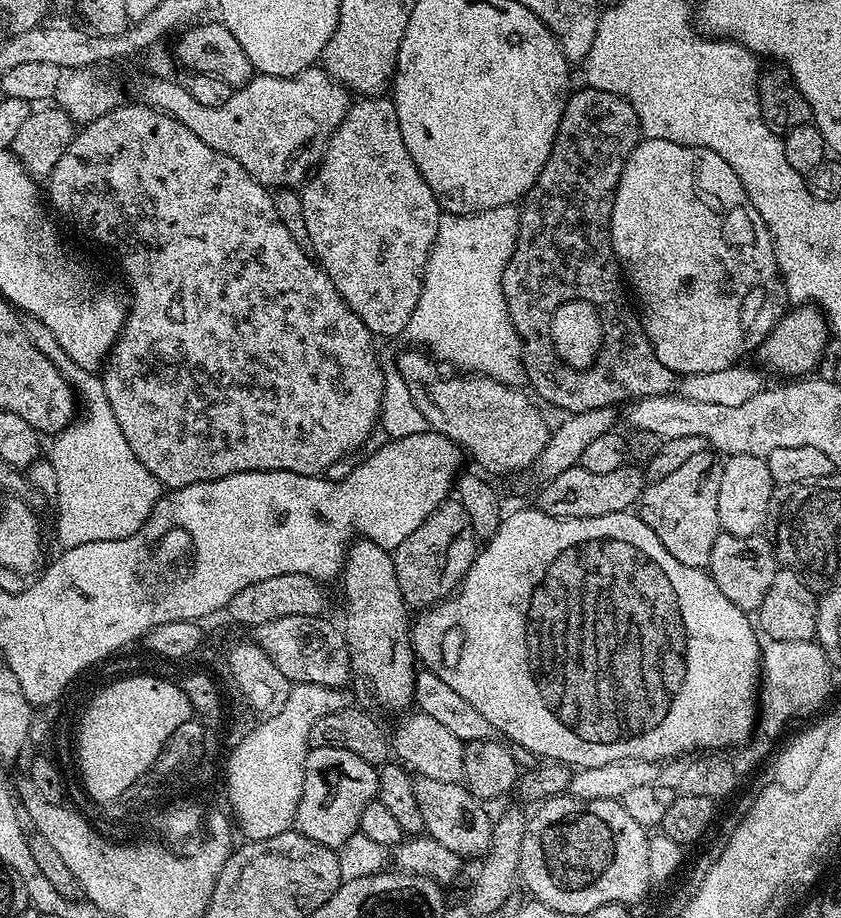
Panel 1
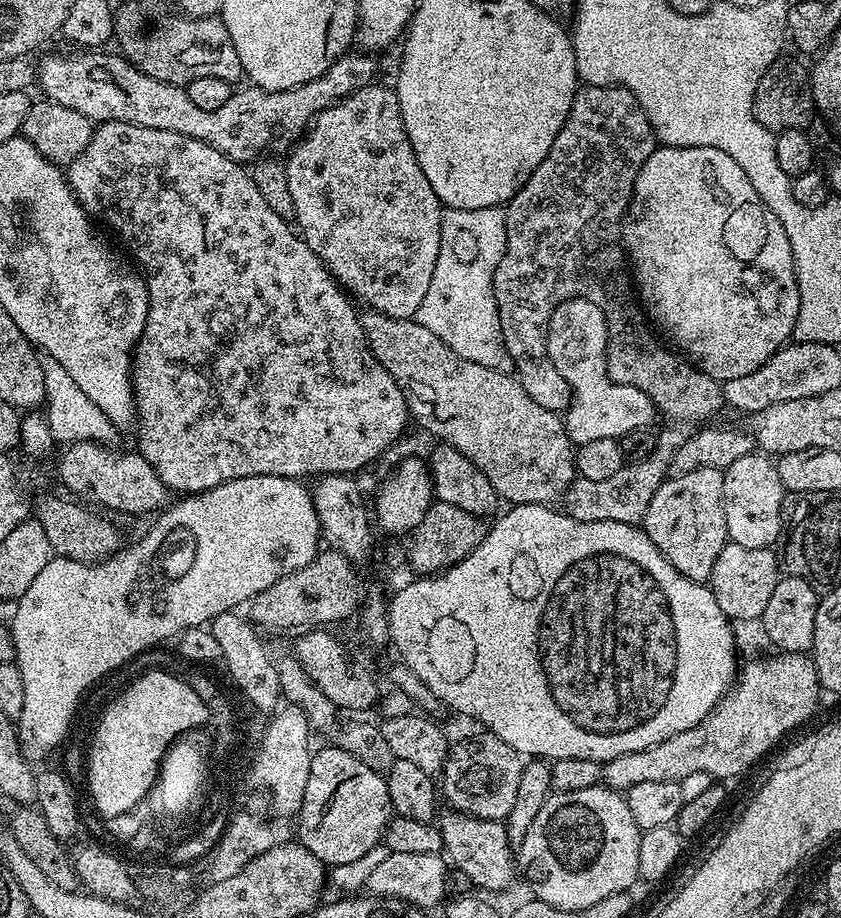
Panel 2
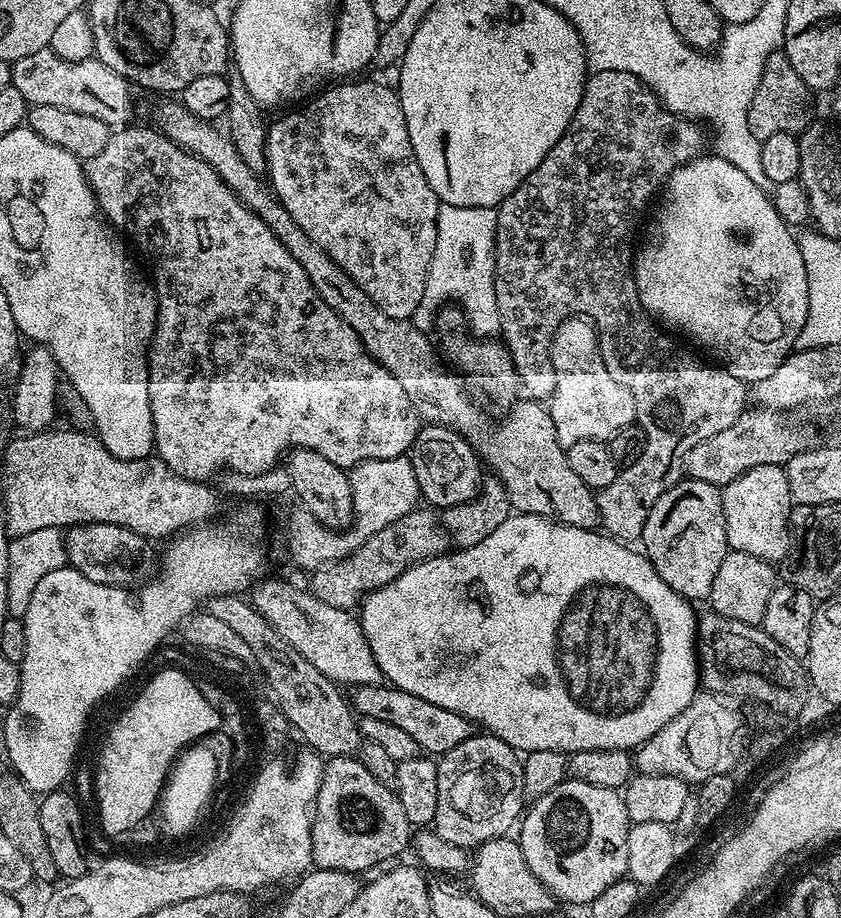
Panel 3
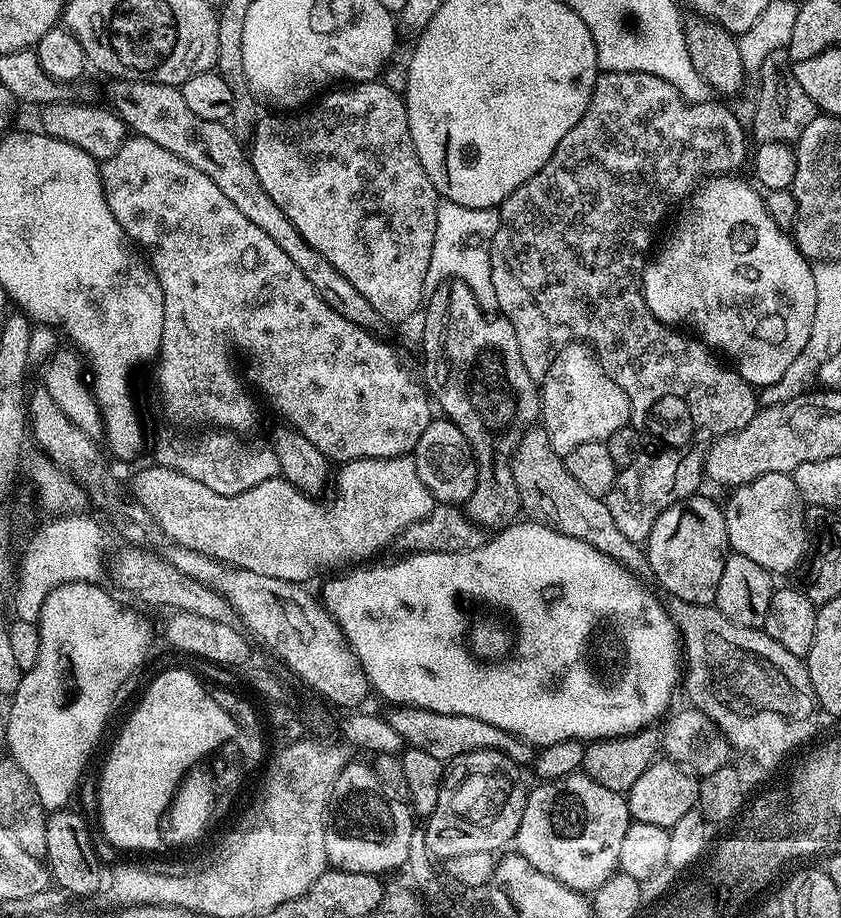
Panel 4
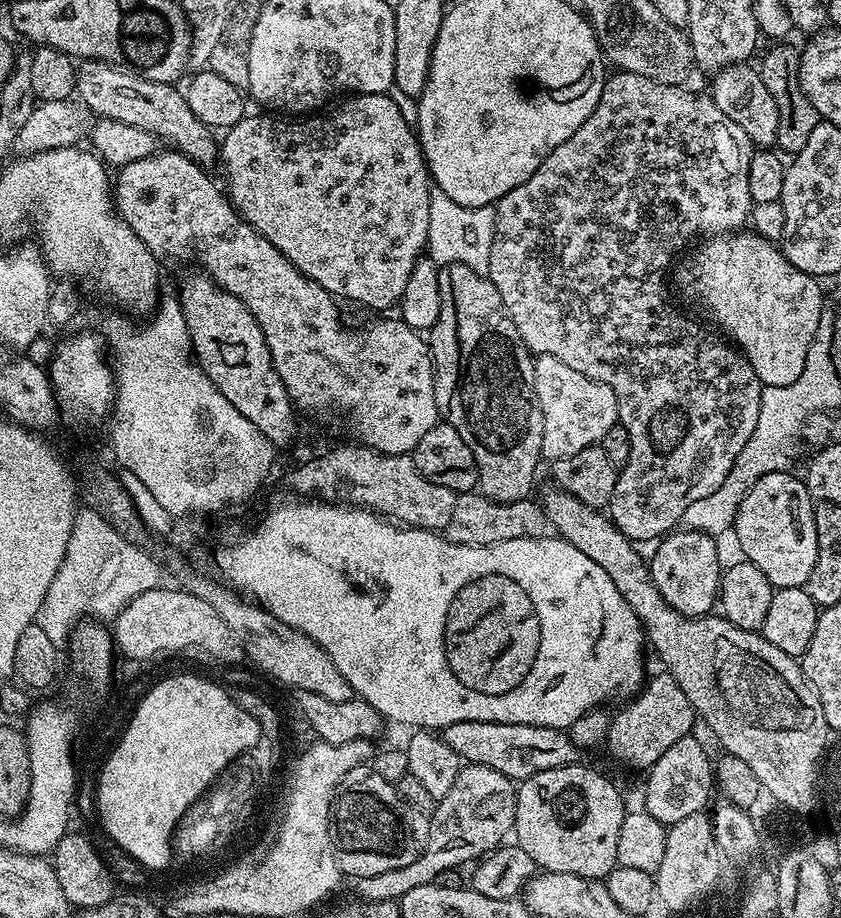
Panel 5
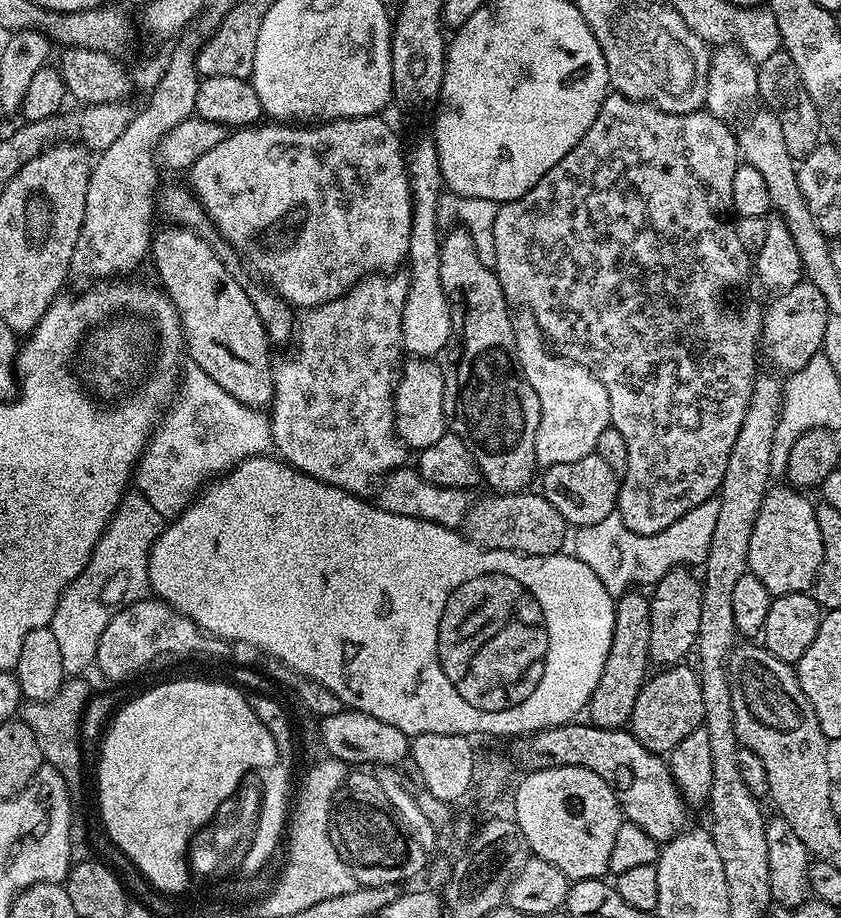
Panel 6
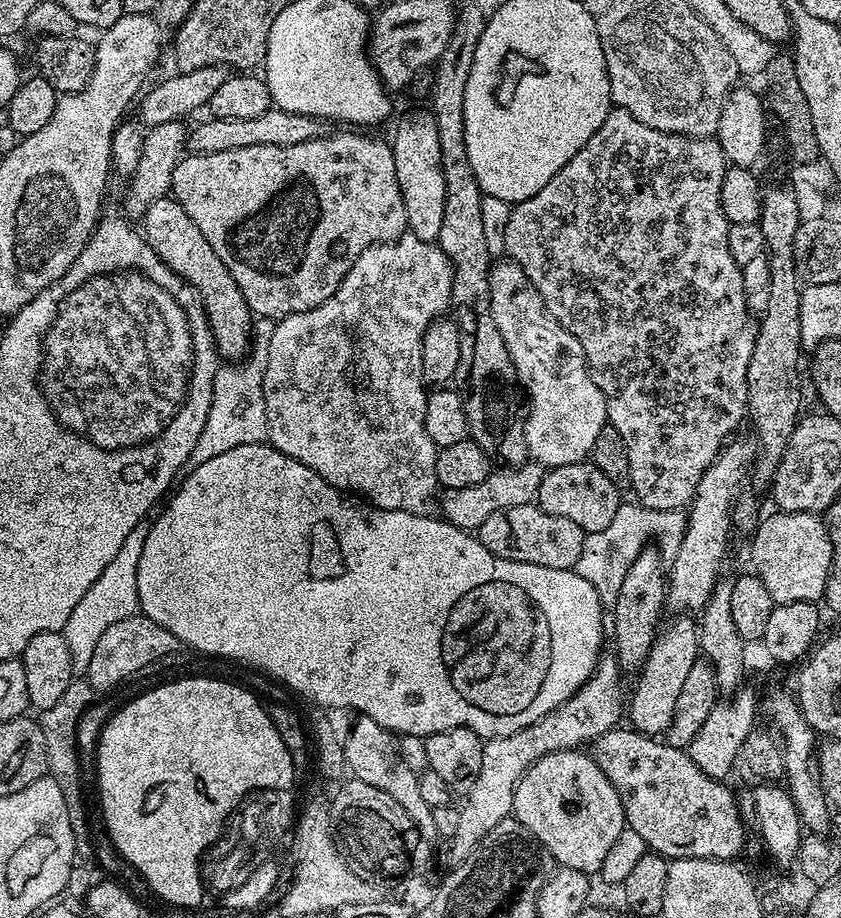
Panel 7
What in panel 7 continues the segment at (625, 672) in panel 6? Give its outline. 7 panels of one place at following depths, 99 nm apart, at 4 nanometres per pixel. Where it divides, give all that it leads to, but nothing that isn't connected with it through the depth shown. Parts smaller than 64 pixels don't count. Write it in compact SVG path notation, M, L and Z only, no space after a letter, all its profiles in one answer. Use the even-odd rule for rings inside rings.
M655 547L642 549L638 558L631 563L610 612L610 626L614 628L616 646L614 655L621 669L635 671L643 667L661 627L660 615L666 612L666 564Z

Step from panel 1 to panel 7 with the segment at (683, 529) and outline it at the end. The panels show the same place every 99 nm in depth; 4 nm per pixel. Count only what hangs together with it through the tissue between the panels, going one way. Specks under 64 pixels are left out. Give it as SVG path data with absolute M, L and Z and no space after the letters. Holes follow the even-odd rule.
M680 614L676 621L665 627L656 637L643 667L639 669L640 677L636 680L636 689L630 692L630 712L632 708L631 727L646 736L659 737L672 724L672 715L676 707L681 707L683 687L688 683L686 678L696 660L701 659L700 634L698 624L691 615Z

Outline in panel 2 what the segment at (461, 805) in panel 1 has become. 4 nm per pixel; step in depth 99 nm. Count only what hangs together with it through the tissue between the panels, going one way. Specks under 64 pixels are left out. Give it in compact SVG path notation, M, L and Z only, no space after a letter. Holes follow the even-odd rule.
M455 810L445 813L445 816L443 813L439 817L438 827L444 843L442 852L450 861L451 867L456 867L470 883L477 884L488 892L500 892L503 888L510 887L512 868L514 872L514 848L508 842L505 825L499 820L477 820L465 812Z

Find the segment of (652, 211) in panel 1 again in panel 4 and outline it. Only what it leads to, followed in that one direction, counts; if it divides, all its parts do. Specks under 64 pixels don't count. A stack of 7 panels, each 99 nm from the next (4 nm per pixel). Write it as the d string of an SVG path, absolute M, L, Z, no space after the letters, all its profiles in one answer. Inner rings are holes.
M727 176L711 179L707 183L708 186L706 184L696 195L691 197L690 205L692 204L692 209L681 218L680 225L669 234L668 241L664 245L662 245L663 243L659 245L659 248L661 247L660 253L658 253L658 248L655 255L645 263L644 301L649 306L650 312L663 324L683 326L685 329L693 328L693 330L688 330L695 333L699 339L703 340L709 348L719 353L721 357L731 361L740 376L746 378L748 384L759 390L770 386L771 383L778 382L782 378L782 374L785 374L786 370L793 364L798 354L801 354L802 350L805 349L814 321L818 293L814 290L813 265L800 253L800 247L796 245L795 239L785 229L774 226L774 218L770 218L770 214L764 205L764 196L751 183L748 185L746 181L736 179L740 178Z

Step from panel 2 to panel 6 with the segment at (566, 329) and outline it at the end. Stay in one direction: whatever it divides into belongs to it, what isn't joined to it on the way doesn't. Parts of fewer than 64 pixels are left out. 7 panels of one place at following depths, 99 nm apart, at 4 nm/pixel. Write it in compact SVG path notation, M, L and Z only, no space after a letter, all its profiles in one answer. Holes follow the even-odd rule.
M532 330L525 340L523 337L522 342L517 343L516 359L520 362L520 370L524 373L525 380L530 382L530 386L534 386L534 394L538 394L540 403L538 434L534 439L537 465L549 468L558 466L562 462L578 462L578 458L593 455L602 430L609 428L612 422L610 398L606 394L606 386L602 386L602 382L586 367L553 351L546 343L544 336L536 330Z

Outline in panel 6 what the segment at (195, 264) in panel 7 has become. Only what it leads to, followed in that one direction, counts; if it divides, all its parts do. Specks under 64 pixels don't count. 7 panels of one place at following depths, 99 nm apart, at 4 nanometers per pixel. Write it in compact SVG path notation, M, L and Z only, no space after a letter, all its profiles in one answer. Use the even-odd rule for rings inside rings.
M168 226L155 233L150 249L150 261L156 267L159 287L167 292L172 299L172 305L180 315L180 328L184 331L184 348L190 355L191 363L197 364L226 394L234 394L238 402L251 408L267 409L272 402L272 365L274 363L273 345L268 339L268 331L258 318L258 310L254 310L254 302L248 296L248 289L236 281L237 273L227 268L220 260L220 253L215 247L211 248L200 237L199 231Z

